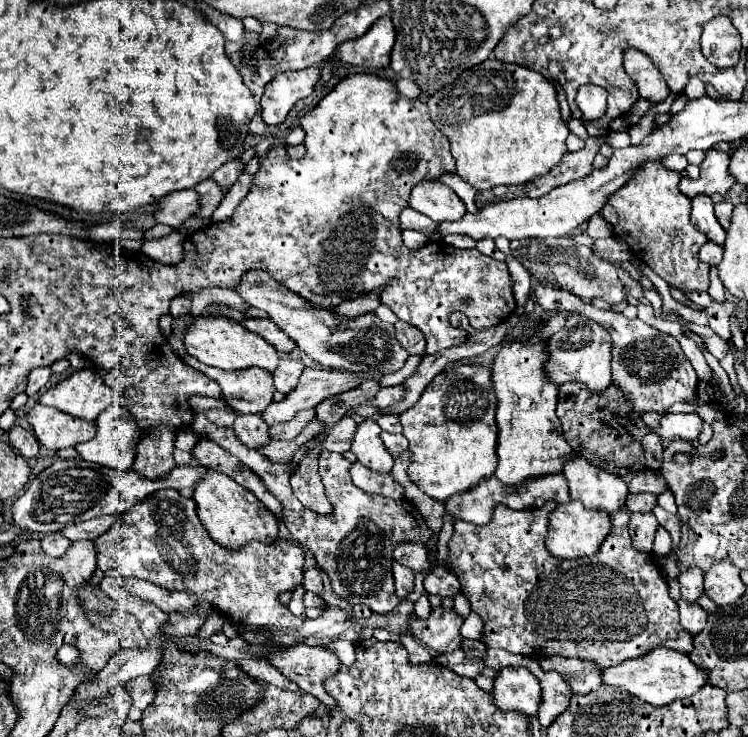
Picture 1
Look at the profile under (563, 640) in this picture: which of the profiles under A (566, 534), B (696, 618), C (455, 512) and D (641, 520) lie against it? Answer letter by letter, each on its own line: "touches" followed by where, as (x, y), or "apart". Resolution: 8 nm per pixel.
A: touches (571, 559)
B: touches (680, 622)
C: touches (476, 524)
D: touches (631, 539)

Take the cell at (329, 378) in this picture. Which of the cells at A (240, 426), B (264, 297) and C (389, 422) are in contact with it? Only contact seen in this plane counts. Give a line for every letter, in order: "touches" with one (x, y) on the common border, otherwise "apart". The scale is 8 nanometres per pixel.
A: touches (264, 420)
B: touches (341, 370)
C: apart

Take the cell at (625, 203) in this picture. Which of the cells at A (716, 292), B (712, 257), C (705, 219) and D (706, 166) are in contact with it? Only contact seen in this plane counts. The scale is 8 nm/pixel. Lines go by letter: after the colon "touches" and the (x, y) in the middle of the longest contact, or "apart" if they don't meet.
A: touches (709, 278)
B: touches (700, 258)
C: touches (693, 223)
D: touches (681, 191)

